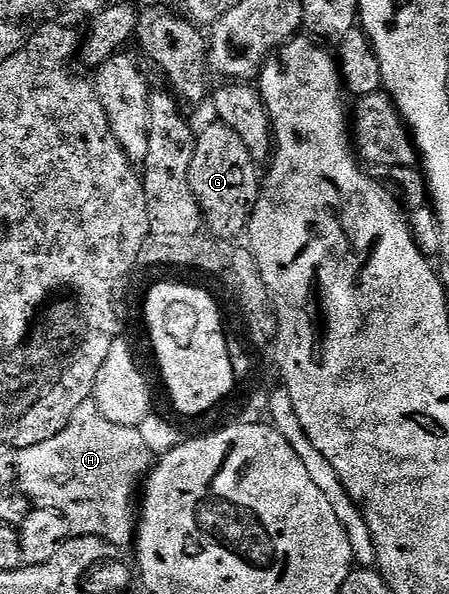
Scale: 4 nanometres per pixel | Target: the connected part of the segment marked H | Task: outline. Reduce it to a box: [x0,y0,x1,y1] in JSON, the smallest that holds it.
[16,399,151,551]

